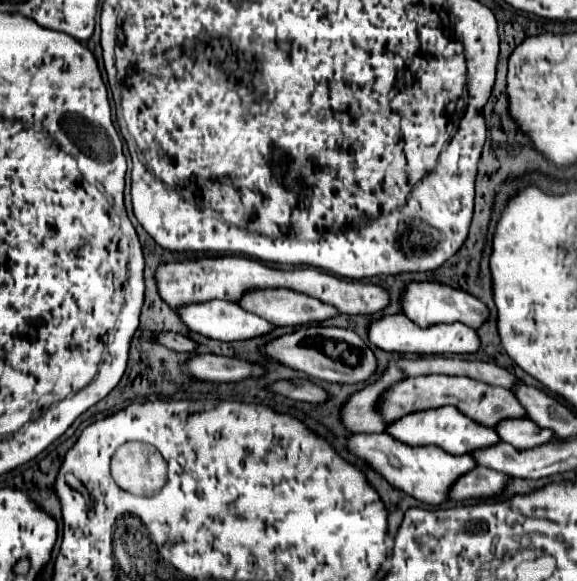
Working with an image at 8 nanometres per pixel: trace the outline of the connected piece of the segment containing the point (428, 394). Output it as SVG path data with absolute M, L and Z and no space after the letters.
M449 375L407 377L381 397L381 411L389 423L393 423L409 413L439 409L445 405L457 407L463 415L471 417L473 421L477 421L485 427L495 427L495 425L499 425L499 421L505 421L505 419L527 417L527 411L521 407L521 403L517 401L517 397L511 391L507 391L503 387L473 381L469 377L449 377Z

